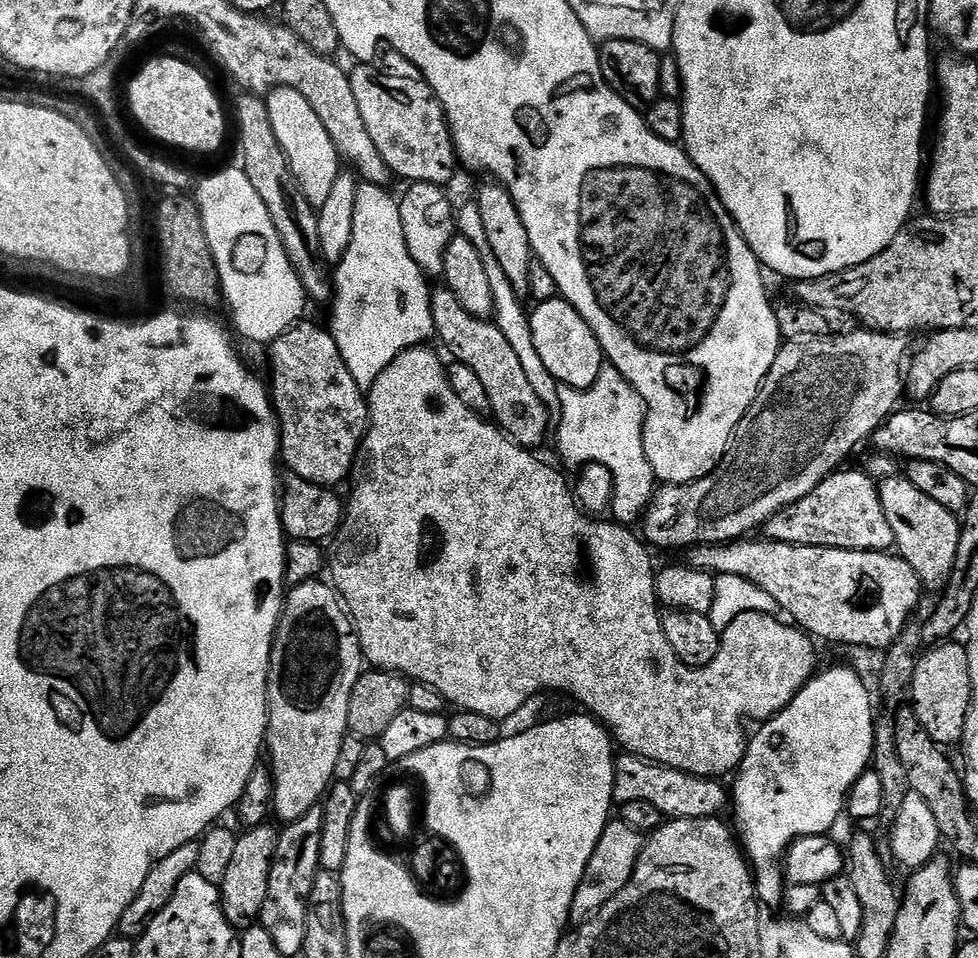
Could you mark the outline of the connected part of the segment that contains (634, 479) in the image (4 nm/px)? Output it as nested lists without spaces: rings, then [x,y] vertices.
[[[601,368],[594,386],[571,388],[565,384],[558,390],[560,425],[555,425],[554,440],[560,456],[576,470],[585,464],[601,464],[614,478],[614,498],[610,516],[617,524],[632,526],[643,517],[652,493],[658,487],[656,471],[650,466],[644,449],[644,400],[622,378],[617,368]]]

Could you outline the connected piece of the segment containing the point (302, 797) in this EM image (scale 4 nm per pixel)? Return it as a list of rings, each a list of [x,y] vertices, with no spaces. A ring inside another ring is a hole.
[[[320,578],[307,580],[287,593],[284,611],[280,613],[280,625],[276,627],[272,643],[272,661],[268,671],[266,756],[274,778],[272,810],[275,819],[284,820],[285,825],[294,823],[302,818],[302,814],[317,807],[332,787],[334,766],[338,766],[338,750],[342,750],[342,742],[349,735],[350,694],[354,694],[354,686],[366,668],[364,655],[360,652],[360,639],[340,593],[331,583],[323,584],[322,581]]]

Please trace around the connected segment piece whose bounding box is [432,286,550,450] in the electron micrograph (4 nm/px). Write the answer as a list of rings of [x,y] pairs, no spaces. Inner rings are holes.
[[[440,286],[440,289],[437,287],[433,291],[432,317],[436,323],[435,335],[438,340],[440,336],[441,342],[448,347],[451,359],[455,363],[470,366],[470,370],[482,378],[482,386],[486,386],[486,398],[490,398],[491,415],[496,415],[495,423],[522,448],[536,450],[547,436],[549,439],[549,410],[542,398],[534,394],[534,386],[530,386],[518,354],[514,354],[510,342],[506,342],[506,337],[502,330],[498,330],[496,323],[467,312],[462,302],[458,302],[458,298],[446,286]]]

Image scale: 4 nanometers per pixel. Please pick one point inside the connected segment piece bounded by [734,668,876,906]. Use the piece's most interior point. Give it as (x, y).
(799, 766)

